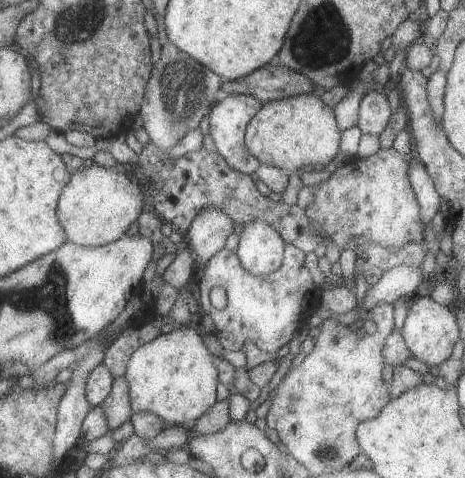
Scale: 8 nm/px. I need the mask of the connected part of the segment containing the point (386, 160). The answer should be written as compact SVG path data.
M382 148L369 158L356 157L338 162L331 169L330 178L317 187L313 203L306 207L305 212L312 224L340 246L353 236L359 241L358 244L378 242L388 248L402 248L408 242L425 245L430 222L440 210L440 199L432 178L414 149L406 155L391 148Z

